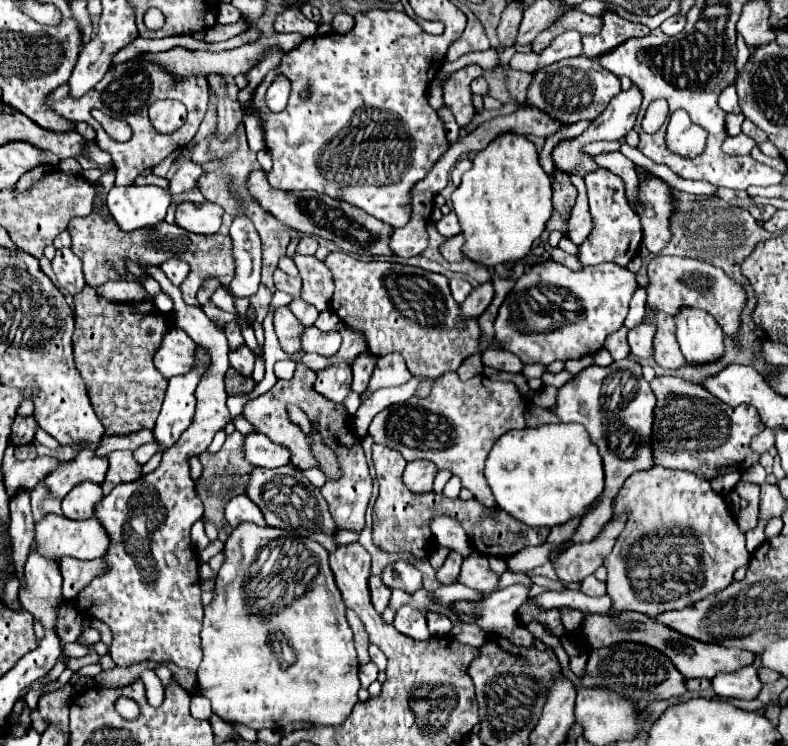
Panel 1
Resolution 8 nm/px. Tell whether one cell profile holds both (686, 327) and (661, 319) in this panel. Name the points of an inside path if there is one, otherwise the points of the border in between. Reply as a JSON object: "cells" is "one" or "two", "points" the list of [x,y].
{"cells":"two","points":[[674,318],[676,323],[676,336],[683,357],[685,358],[686,364]]}

